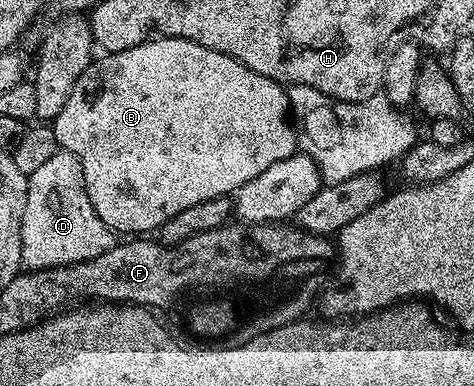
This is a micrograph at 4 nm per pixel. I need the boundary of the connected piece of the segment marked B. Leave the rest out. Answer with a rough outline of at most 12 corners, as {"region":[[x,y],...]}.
{"region":[[198,42],[101,55],[50,126],[152,234],[297,155],[285,85]]}

